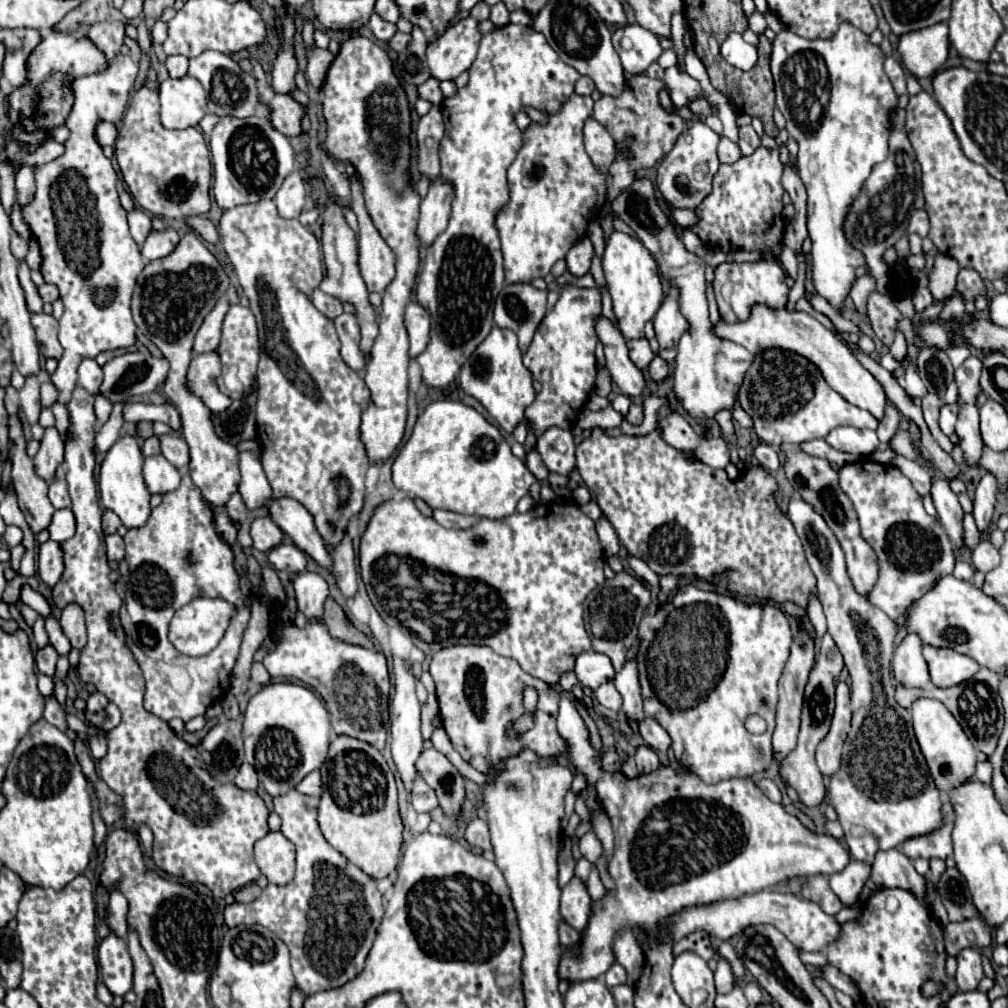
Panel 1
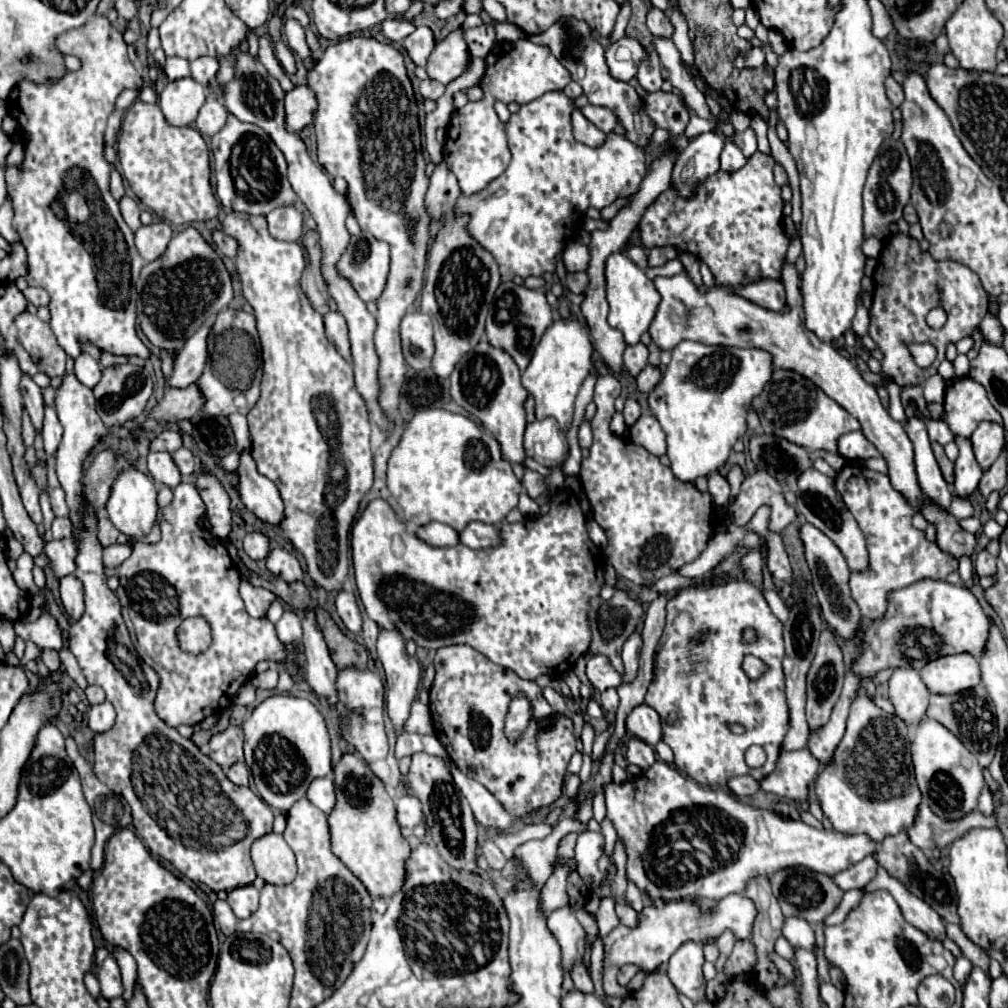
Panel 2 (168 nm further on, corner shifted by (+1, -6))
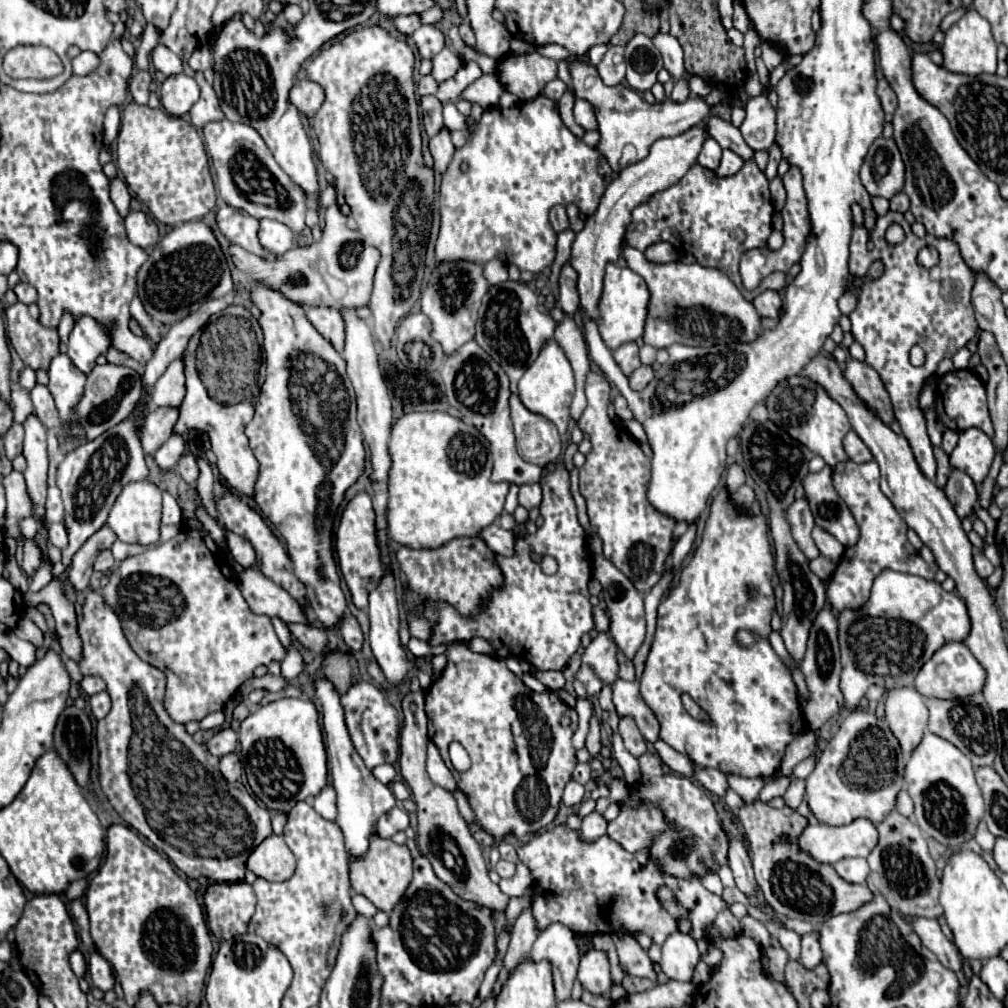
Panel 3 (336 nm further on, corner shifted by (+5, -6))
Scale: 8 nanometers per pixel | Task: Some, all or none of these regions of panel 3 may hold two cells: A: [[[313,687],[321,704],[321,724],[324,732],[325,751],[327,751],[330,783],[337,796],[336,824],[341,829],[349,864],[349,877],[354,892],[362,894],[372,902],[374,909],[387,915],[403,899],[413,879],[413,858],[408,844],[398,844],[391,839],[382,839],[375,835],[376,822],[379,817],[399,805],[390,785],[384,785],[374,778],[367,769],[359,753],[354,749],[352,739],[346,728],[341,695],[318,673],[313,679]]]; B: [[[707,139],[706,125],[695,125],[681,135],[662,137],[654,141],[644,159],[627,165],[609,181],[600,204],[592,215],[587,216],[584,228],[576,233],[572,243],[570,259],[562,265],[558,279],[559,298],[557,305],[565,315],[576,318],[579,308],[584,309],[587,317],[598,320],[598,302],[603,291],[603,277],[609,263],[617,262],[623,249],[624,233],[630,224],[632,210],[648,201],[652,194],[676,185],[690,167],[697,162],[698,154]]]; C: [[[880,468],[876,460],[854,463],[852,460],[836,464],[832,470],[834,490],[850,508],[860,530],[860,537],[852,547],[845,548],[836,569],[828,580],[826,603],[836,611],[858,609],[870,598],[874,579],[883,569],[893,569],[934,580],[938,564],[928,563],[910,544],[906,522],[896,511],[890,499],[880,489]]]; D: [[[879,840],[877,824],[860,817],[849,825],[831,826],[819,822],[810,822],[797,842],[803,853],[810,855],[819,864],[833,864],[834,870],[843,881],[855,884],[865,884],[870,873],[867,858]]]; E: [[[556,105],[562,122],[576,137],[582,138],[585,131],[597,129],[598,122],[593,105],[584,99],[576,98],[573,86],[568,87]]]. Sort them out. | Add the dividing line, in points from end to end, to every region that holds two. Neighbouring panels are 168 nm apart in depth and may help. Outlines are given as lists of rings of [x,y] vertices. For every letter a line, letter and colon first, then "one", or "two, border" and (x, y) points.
A: two, border (374, 834), (370, 838), (365, 853), (350, 863)
B: two, border (569, 262), (577, 273), (576, 287), (578, 302), (581, 306)
C: one
D: two, border (866, 858), (848, 856), (837, 860), (833, 864)
E: two, border (577, 98), (573, 102), (572, 116), (585, 130)

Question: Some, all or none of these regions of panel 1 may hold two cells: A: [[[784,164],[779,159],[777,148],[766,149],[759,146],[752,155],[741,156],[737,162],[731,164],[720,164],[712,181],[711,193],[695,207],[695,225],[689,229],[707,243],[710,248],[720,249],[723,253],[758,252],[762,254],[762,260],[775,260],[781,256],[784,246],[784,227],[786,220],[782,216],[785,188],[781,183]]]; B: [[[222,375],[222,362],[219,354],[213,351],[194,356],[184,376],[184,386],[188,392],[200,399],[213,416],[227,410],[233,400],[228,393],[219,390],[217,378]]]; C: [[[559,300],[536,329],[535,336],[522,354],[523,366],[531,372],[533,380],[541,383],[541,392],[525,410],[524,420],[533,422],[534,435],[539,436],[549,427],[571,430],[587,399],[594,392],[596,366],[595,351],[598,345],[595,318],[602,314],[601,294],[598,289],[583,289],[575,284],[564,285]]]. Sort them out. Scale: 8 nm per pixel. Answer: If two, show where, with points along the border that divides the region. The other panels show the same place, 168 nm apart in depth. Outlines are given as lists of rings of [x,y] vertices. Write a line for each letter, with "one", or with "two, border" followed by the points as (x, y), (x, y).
A: one
B: one
C: one

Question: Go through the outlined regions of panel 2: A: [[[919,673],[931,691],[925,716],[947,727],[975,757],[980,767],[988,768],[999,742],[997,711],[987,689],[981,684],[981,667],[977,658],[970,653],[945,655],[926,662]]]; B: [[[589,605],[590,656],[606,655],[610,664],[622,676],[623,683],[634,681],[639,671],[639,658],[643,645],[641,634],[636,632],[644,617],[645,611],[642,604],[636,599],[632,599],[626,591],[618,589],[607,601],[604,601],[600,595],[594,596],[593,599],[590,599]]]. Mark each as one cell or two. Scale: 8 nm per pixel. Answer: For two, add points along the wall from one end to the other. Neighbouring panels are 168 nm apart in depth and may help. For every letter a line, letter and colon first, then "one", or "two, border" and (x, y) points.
A: two, border (980, 684), (978, 683), (953, 694), (931, 694)
B: two, border (635, 632), (622, 645), (620, 658), (623, 673), (620, 675)

